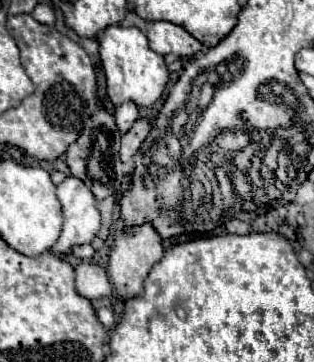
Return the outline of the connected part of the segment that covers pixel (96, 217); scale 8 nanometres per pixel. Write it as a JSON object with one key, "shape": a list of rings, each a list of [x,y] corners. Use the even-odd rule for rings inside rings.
{"shape":[[[68,176],[62,184],[58,184],[56,194],[64,208],[64,228],[50,252],[62,256],[72,252],[76,244],[92,242],[100,230],[100,212],[96,208],[98,200],[80,178]]]}

